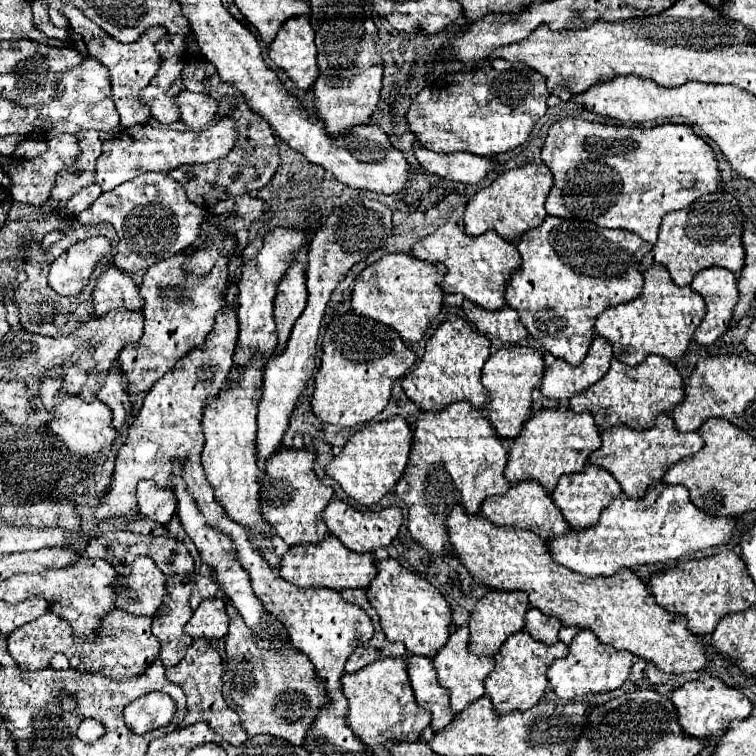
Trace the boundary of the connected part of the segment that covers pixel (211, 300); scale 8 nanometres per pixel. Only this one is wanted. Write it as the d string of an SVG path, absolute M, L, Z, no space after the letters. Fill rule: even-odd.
M191 246L191 248L187 248L187 250L183 250L183 252L179 252L179 254L175 254L175 256L171 256L171 258L165 258L165 260L161 260L161 262L157 262L157 264L153 264L153 266L151 266L151 268L148 268L147 272L145 272L145 275L143 276L143 281L140 288L140 294L145 300L145 308L142 311L145 318L143 336L141 336L141 340L139 340L139 342L131 342L131 344L125 344L125 346L123 346L123 350L121 350L121 354L119 354L119 366L121 366L121 370L123 370L123 374L127 374L127 382L129 382L129 392L131 392L131 394L137 394L137 392L149 392L149 390L151 390L151 386L153 386L153 384L155 384L155 382L157 382L159 378L163 378L163 376L165 376L165 372L169 372L169 370L173 370L173 366L175 366L175 364L177 364L177 362L179 362L179 360L181 360L181 358L183 358L185 354L189 354L189 352L191 352L193 348L197 348L197 346L201 346L201 342L205 342L205 338L207 338L207 334L209 334L209 332L213 330L213 324L215 324L215 316L217 316L217 314L219 314L219 312L223 310L223 304L225 304L225 294L223 294L223 292L225 292L225 288L227 288L227 282L229 282L229 268L227 268L227 266L229 266L229 258L227 258L227 256L219 256L219 258L217 258L217 262L215 262L215 266L213 266L213 270L211 270L211 272L209 272L207 276L193 276L193 274L189 274L189 272L187 272L187 270L183 268L183 264L185 264L185 262L187 262L187 260L189 260L191 256L193 256L193 246ZM165 290L173 290L173 292L179 292L181 296L179 296L179 298L165 298L165 296L161 294L162 292L159 292L159 291L165 292Z

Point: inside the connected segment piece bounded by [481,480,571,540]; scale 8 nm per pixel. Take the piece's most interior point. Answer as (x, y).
(526, 505)

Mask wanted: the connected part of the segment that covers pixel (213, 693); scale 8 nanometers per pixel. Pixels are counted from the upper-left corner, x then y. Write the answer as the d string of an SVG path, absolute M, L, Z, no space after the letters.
M205 638L193 640L193 644L187 648L187 654L183 656L183 660L179 664L167 668L165 676L167 676L169 682L181 686L185 696L187 696L187 716L181 722L181 726L205 720L213 726L213 730L225 742L229 742L233 746L239 746L249 738L243 724L239 722L237 712L233 712L223 700L223 694L221 694L223 692L223 680L221 680L221 676L223 676L223 658L219 656L219 652L215 650L215 646L209 640L205 640Z

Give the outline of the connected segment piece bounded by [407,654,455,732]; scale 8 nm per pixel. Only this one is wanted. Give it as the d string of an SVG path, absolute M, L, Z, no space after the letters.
M409 654L407 664L409 664L409 674L411 674L409 678L411 678L417 704L431 712L433 732L443 730L445 726L451 724L455 716L449 706L449 690L439 684L433 660Z

